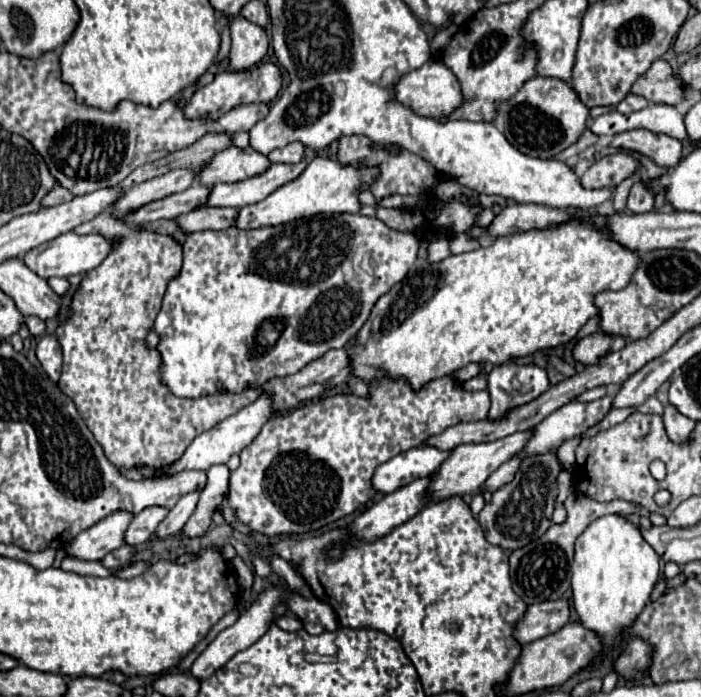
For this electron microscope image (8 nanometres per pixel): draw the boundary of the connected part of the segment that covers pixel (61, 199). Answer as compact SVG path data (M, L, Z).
M56 185L44 199L42 199L42 207L52 207L52 205L60 205L60 203L66 203L66 201L72 201L74 199L74 195L68 191L68 189L64 189L64 187L60 187L60 185Z

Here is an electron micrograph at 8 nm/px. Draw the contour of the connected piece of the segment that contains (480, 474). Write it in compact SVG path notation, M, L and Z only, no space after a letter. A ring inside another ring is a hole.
M526 429L526 431L518 431L518 433L512 433L512 435L506 435L502 439L496 439L496 441L488 441L488 443L466 443L466 445L460 445L460 447L454 447L452 449L452 455L440 465L440 469L436 471L436 477L432 479L432 501L442 501L450 495L472 495L476 493L482 483L502 465L506 463L508 459L516 457L528 443L528 439L532 437L532 429Z

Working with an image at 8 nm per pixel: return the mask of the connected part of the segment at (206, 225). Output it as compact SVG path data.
M204 207L196 209L190 213L180 215L176 221L184 229L184 233L194 233L194 231L204 231L204 229L228 229L234 225L238 215L236 207Z

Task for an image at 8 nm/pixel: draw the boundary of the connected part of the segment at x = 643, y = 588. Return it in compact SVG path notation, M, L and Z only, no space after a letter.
M604 515L592 521L576 539L572 563L572 599L580 623L600 637L618 635L644 609L658 581L660 557L644 541L640 527L624 515Z

